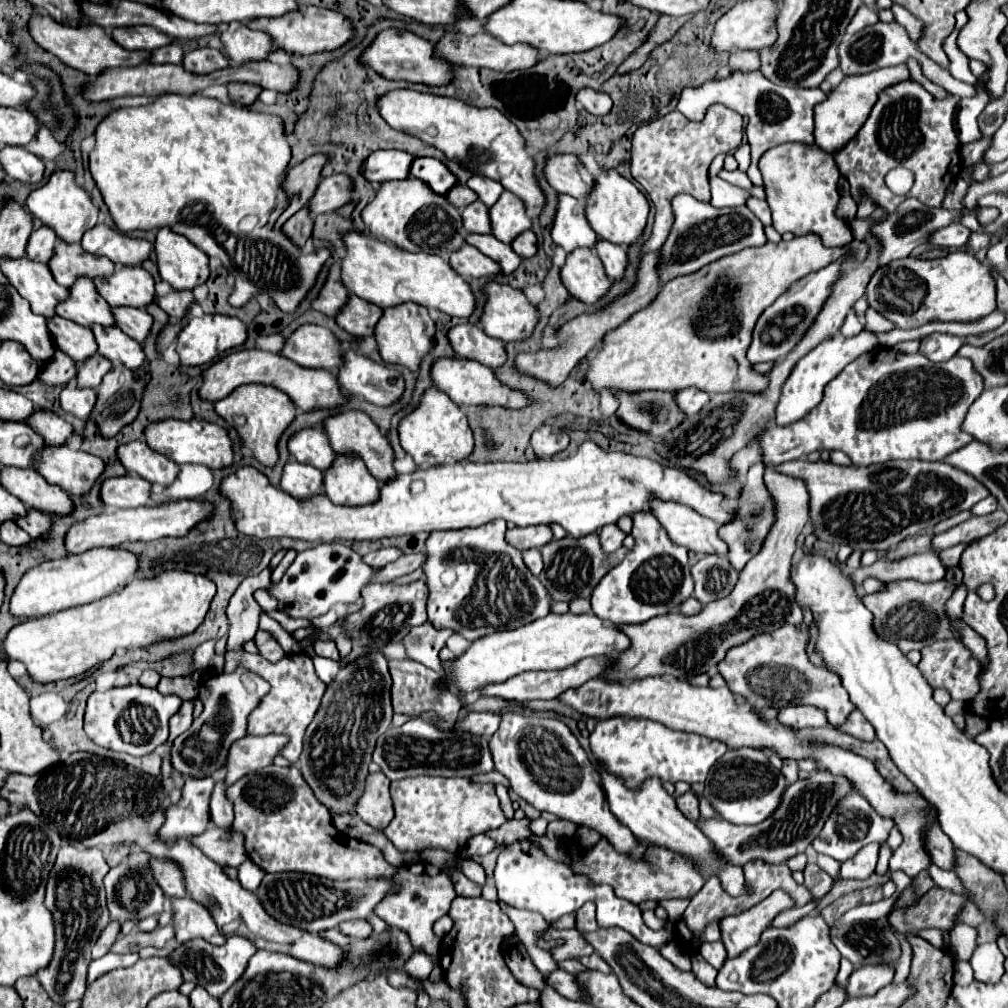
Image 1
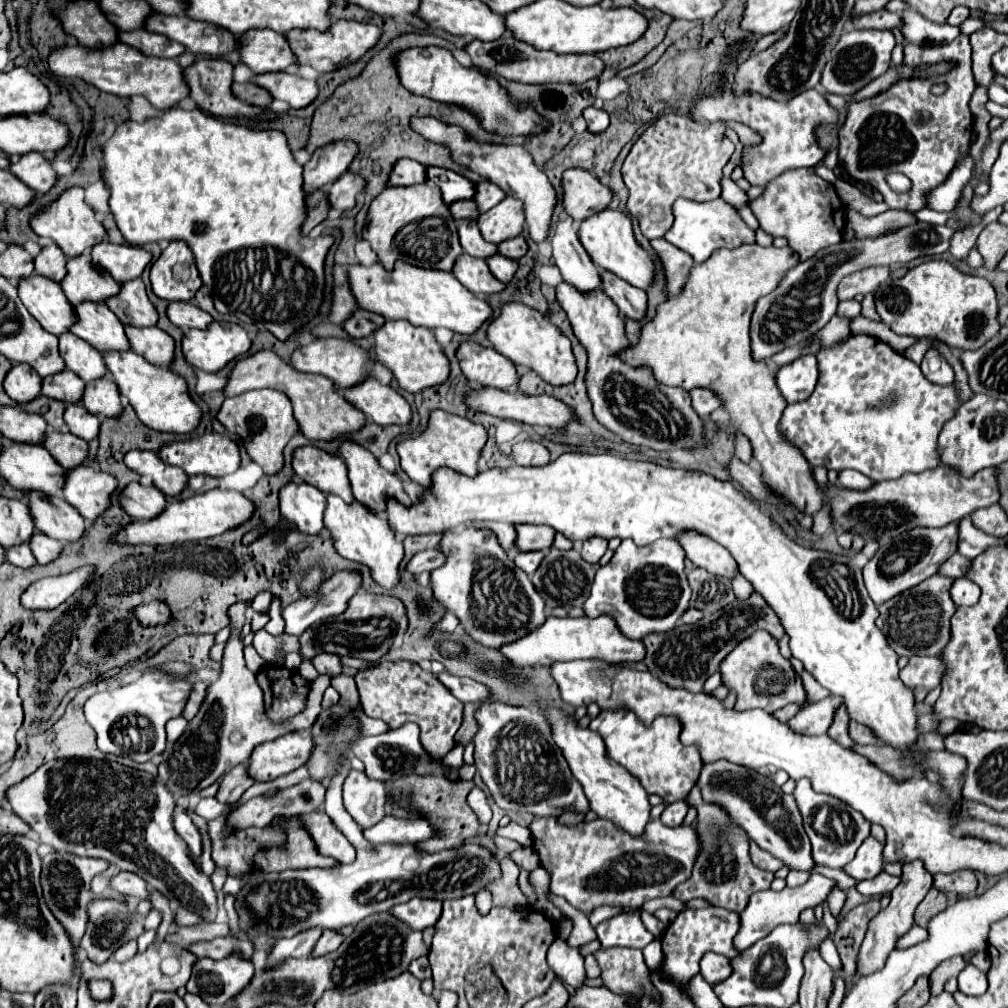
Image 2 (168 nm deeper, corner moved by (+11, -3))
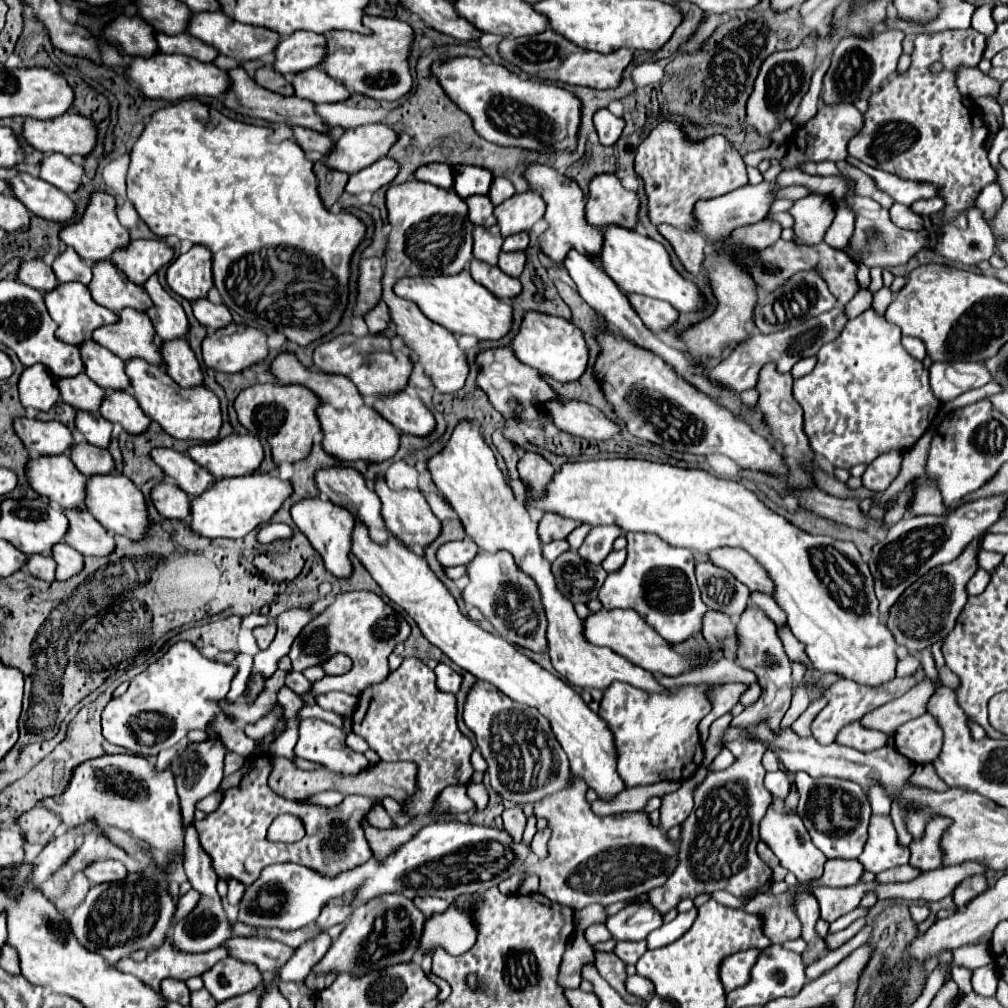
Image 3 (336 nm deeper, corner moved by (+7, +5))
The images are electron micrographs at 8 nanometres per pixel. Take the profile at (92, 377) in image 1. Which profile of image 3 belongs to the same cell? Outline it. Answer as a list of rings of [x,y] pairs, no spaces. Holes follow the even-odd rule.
[[[106,391],[106,397],[100,405],[100,415],[112,423],[120,423],[132,435],[144,433],[144,429],[148,429],[152,423],[136,399],[126,391]]]

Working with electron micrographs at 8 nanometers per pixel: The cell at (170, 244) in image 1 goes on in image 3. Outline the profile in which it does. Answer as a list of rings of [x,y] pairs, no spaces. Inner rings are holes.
[[[194,245],[188,253],[176,257],[166,273],[166,281],[174,293],[188,301],[208,297],[212,285],[212,253],[206,247]]]

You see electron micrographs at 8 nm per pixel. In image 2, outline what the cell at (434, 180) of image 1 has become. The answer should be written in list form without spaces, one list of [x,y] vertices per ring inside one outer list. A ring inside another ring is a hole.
[[[428,167],[426,177],[440,187],[446,205],[460,201],[460,199],[472,199],[474,197],[474,185],[454,171],[440,169],[440,167]]]

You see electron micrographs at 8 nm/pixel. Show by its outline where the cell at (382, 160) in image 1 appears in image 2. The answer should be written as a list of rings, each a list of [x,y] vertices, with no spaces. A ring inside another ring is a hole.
[[[400,159],[392,165],[388,185],[414,185],[426,181],[426,167],[412,159]]]

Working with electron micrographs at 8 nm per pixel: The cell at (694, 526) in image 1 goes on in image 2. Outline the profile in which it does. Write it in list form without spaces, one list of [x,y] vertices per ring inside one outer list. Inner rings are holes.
[[[680,533],[676,541],[682,545],[682,549],[686,551],[686,557],[696,567],[702,567],[714,575],[724,575],[732,579],[736,571],[736,561],[728,553],[728,549],[724,549],[710,537],[704,537],[702,533]]]

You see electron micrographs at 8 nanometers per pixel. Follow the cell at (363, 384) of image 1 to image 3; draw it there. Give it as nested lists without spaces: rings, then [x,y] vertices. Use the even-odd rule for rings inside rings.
[[[406,391],[376,399],[374,409],[378,409],[378,413],[384,415],[402,433],[428,437],[436,429],[434,415],[418,397],[412,397]]]

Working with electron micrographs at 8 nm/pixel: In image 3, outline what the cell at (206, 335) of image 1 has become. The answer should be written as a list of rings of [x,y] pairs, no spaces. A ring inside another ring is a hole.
[[[230,323],[202,341],[206,367],[222,373],[240,373],[268,357],[266,335],[254,327]]]

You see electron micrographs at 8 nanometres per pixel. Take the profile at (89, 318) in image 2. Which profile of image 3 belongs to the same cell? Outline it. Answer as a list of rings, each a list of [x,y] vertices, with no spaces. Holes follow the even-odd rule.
[[[124,309],[120,313],[120,321],[114,325],[104,325],[94,331],[92,339],[102,347],[110,349],[122,361],[130,361],[132,357],[140,357],[148,363],[164,367],[164,359],[160,357],[162,341],[156,337],[152,321],[146,313]]]

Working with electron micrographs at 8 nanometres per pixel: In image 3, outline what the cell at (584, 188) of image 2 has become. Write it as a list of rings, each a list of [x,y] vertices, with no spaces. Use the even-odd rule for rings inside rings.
[[[598,175],[590,181],[590,199],[586,203],[586,219],[594,227],[620,225],[636,229],[640,199],[626,191],[616,175]]]

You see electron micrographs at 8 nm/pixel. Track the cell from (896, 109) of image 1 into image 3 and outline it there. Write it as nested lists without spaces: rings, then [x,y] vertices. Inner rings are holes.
[[[976,29],[920,33],[914,41],[910,71],[906,75],[894,73],[884,81],[882,89],[870,97],[864,127],[848,143],[852,157],[876,169],[934,185],[938,197],[944,201],[942,219],[946,223],[952,223],[960,213],[968,211],[976,193],[996,181],[996,171],[984,149],[988,127],[982,109],[970,97],[960,95],[954,81],[956,67],[976,67],[984,49],[986,35]],[[936,61],[942,63],[940,73],[930,71]]]

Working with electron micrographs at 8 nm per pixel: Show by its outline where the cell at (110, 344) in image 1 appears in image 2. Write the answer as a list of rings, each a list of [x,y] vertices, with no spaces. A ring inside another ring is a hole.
[[[134,351],[102,353],[102,359],[108,373],[114,377],[120,393],[128,397],[130,405],[134,407],[138,419],[144,425],[148,425],[150,429],[168,431],[168,433],[188,433],[198,425],[202,411],[190,399],[186,381],[180,375],[172,373],[170,369],[160,369],[158,365],[144,361],[144,357],[136,355]]]

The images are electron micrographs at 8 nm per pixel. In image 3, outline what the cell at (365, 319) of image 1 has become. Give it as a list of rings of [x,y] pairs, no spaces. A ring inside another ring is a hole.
[[[380,301],[364,319],[368,323],[370,333],[382,333],[390,325],[390,309],[384,301]]]

